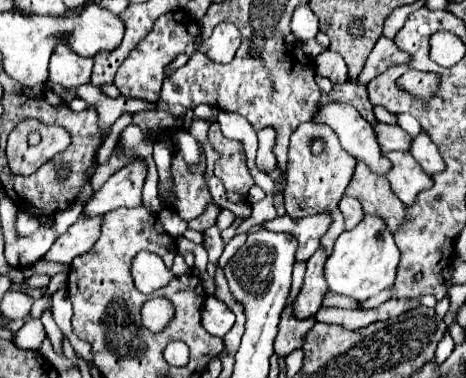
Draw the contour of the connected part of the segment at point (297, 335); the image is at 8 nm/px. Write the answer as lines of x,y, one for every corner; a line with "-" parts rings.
293,304
285,306
285,312
281,314
281,322
279,322
279,332
275,338
275,354
279,358
287,356
289,352
301,348
303,344
303,336
307,334
307,330
315,324
313,318
307,320
297,320
293,316

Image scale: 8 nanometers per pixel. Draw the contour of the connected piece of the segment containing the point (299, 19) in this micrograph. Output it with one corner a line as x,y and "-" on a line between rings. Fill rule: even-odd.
307,4
295,8
293,18
291,18
291,32
299,40
315,38
315,34
319,32
319,20
317,20
317,16
311,12
311,8

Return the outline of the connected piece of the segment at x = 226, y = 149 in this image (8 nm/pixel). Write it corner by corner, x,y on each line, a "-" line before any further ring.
217,122
209,128
209,142
219,152
219,160
215,162
215,176
223,182
227,200
245,202
247,192
253,186
253,178
245,166
245,152
241,142
223,138

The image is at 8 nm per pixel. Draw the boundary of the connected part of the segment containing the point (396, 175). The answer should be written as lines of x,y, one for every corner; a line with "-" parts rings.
383,152
383,156
387,156
393,164
385,178
403,204
411,204
419,190
431,186
431,176
427,176
407,152

